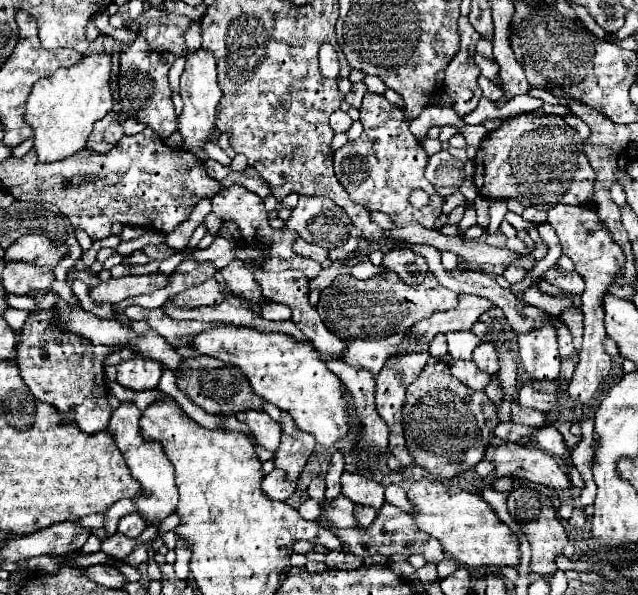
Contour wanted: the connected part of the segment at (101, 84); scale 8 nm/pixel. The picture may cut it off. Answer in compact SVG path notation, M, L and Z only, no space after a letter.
M94 50L70 68L60 68L52 76L34 84L26 102L26 124L34 130L34 152L40 162L56 162L86 146L86 140L94 128L94 122L104 118L112 110L110 78L110 54L106 50Z

